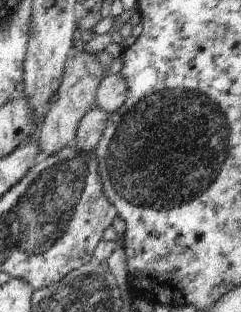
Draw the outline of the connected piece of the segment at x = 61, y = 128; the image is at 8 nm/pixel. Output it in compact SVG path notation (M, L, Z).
M82 44L73 47L71 57L73 58L73 67L68 69L70 71L60 79L61 85L40 125L37 143L41 158L55 155L73 143L79 121L90 109L96 107L97 88L100 81L107 75L107 72L101 71L101 65L97 63L97 59L83 50Z

